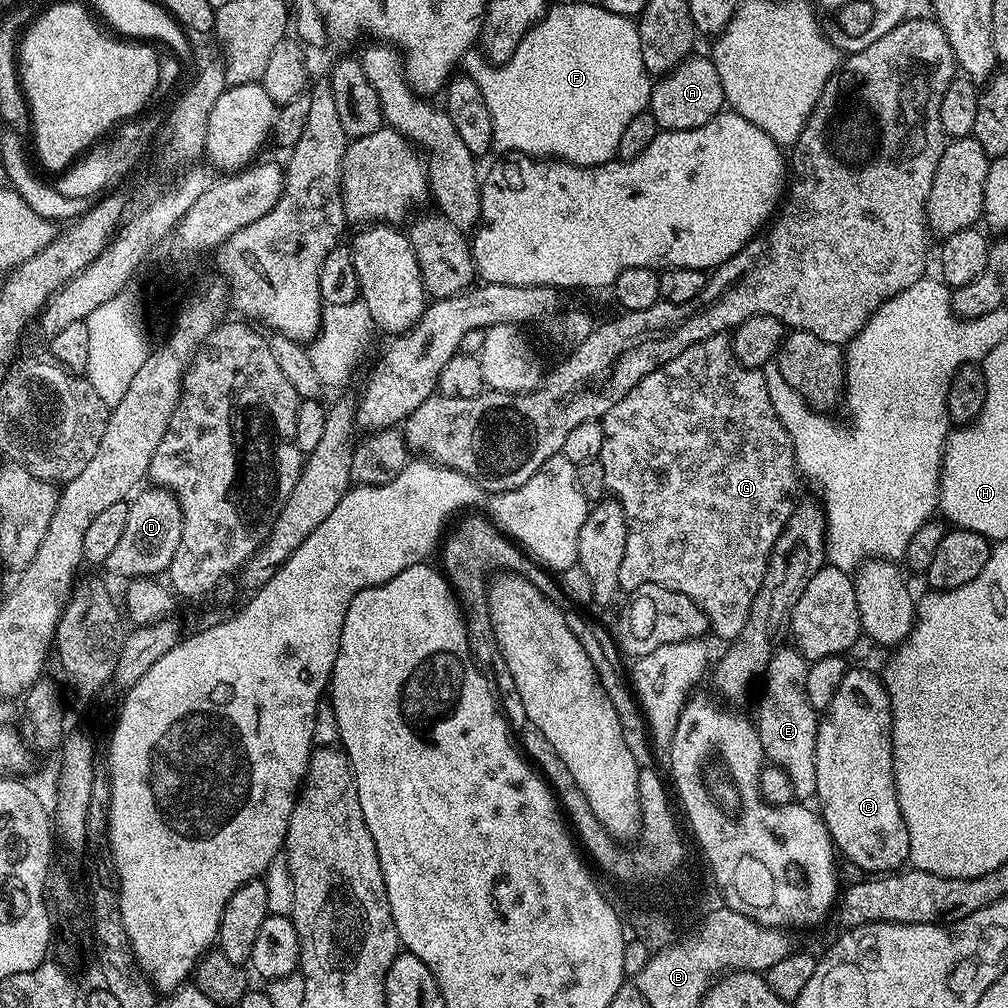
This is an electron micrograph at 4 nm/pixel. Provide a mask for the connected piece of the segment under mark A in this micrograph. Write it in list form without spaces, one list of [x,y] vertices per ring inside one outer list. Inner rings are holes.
[[[693,54],[687,60],[682,61],[672,73],[653,83],[647,111],[652,113],[654,122],[658,122],[658,126],[663,131],[689,132],[698,126],[706,126],[706,122],[710,122],[710,118],[718,115],[725,104],[722,78],[718,78],[718,70],[714,66],[714,62],[707,55]]]

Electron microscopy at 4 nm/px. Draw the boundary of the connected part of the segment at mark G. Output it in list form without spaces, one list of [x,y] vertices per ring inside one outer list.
[[[721,334],[711,336],[702,342],[698,342],[694,346],[690,346],[690,350],[682,350],[682,354],[678,354],[678,358],[670,358],[670,362],[666,362],[661,368],[656,368],[650,374],[646,374],[646,378],[642,378],[642,382],[638,382],[638,386],[634,386],[634,390],[630,390],[630,394],[626,394],[626,398],[622,398],[622,402],[618,402],[618,406],[610,406],[610,410],[604,415],[602,421],[604,426],[604,437],[602,438],[602,454],[599,460],[602,462],[602,470],[606,470],[606,486],[608,492],[620,503],[622,510],[626,514],[626,526],[628,533],[626,534],[626,554],[622,558],[622,570],[618,570],[618,582],[621,589],[625,593],[632,593],[638,586],[643,584],[657,584],[658,586],[666,586],[670,590],[674,590],[678,594],[686,594],[686,598],[690,598],[701,608],[708,616],[708,623],[711,631],[717,632],[724,639],[724,642],[731,642],[742,634],[742,630],[746,626],[748,617],[750,616],[750,606],[754,602],[754,598],[758,594],[758,590],[762,586],[762,578],[768,569],[768,559],[774,550],[774,546],[778,542],[778,538],[782,534],[782,530],[787,526],[788,519],[792,517],[794,507],[794,499],[792,495],[796,492],[796,480],[798,481],[798,469],[796,459],[794,458],[794,450],[790,438],[786,434],[786,430],[782,426],[782,422],[778,418],[778,414],[774,414],[774,406],[770,402],[770,390],[766,390],[766,378],[763,371],[758,368],[747,368],[738,362],[738,358],[734,358],[732,353],[732,341],[727,335]]]

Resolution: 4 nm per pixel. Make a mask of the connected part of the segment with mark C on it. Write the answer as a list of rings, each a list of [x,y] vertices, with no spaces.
[[[849,667],[848,672],[842,678],[838,691],[834,693],[834,702],[823,709],[818,720],[818,734],[816,735],[816,769],[818,770],[818,786],[816,787],[815,799],[820,800],[818,811],[829,834],[832,835],[832,843],[838,849],[839,855],[844,856],[856,868],[861,868],[864,874],[891,874],[903,869],[909,863],[908,851],[910,850],[910,836],[906,830],[906,824],[902,818],[902,810],[898,806],[898,794],[894,786],[894,762],[892,761],[892,707],[888,691],[884,689],[884,681],[879,675],[867,672],[864,668]]]

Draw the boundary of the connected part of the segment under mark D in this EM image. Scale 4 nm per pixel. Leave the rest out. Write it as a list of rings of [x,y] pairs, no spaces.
[[[148,486],[145,492],[137,491],[128,504],[126,530],[122,530],[122,539],[118,541],[118,546],[114,546],[110,558],[104,560],[103,567],[125,578],[156,578],[167,573],[182,538],[183,521],[180,503],[168,489]]]

